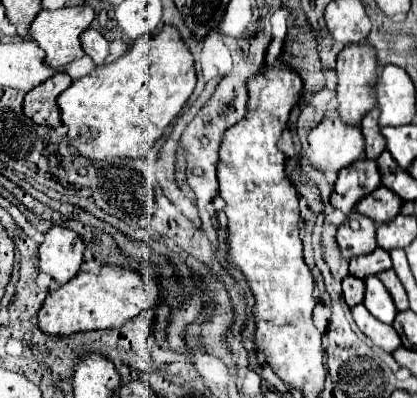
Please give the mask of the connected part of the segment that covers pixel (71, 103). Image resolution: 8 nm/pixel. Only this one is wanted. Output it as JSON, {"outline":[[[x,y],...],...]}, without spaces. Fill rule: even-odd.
{"outline":[[[164,25],[158,35],[148,33],[138,37],[116,61],[100,65],[86,77],[70,83],[70,75],[58,71],[54,77],[36,85],[24,97],[24,113],[40,125],[58,127],[64,123],[68,127],[70,145],[94,161],[116,155],[140,159],[182,111],[194,91],[196,71],[192,53],[176,27]]]}

